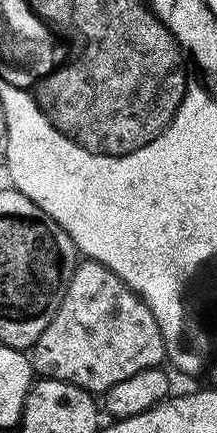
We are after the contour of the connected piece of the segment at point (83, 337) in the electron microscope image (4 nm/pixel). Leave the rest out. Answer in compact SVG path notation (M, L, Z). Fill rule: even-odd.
M84 259L77 264L70 279L70 287L66 287L58 315L50 319L50 327L42 331L32 346L30 360L33 370L40 377L62 379L82 387L90 394L103 395L110 387L114 387L114 383L122 383L122 379L130 379L130 375L138 375L138 371L163 366L164 345L166 336L148 304L133 289L126 287L126 283L122 283L114 271L102 267L102 263Z

